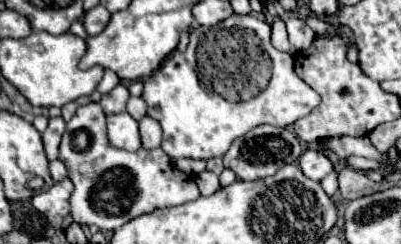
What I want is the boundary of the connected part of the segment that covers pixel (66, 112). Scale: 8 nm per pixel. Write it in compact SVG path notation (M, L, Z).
M86 97L86 99L76 99L76 101L70 101L70 103L66 103L64 107L62 107L62 117L64 117L64 121L70 121L72 119L72 115L76 113L76 109L80 107L80 105L86 105L90 99Z

